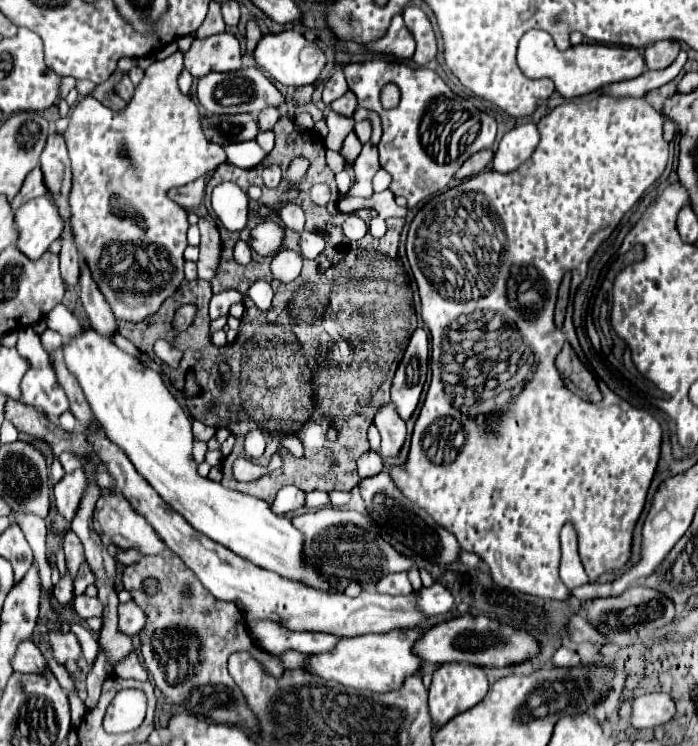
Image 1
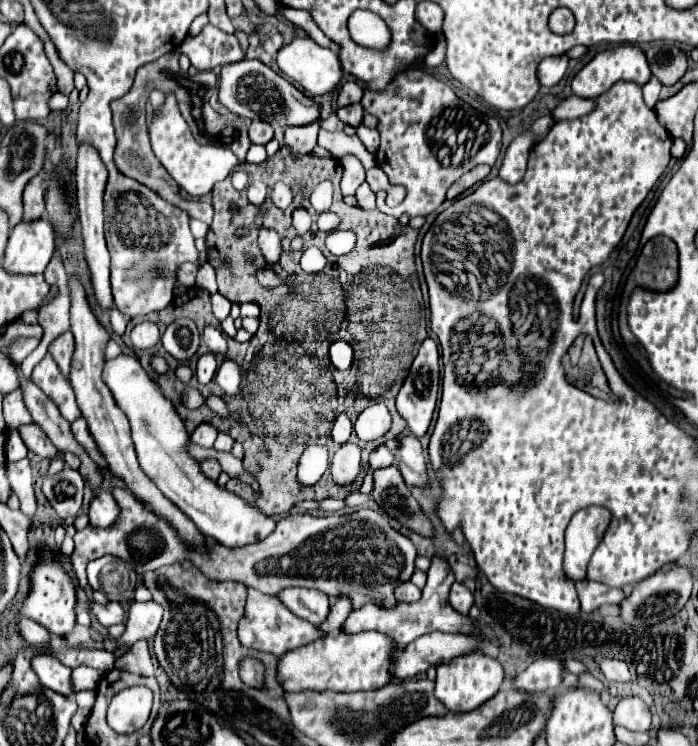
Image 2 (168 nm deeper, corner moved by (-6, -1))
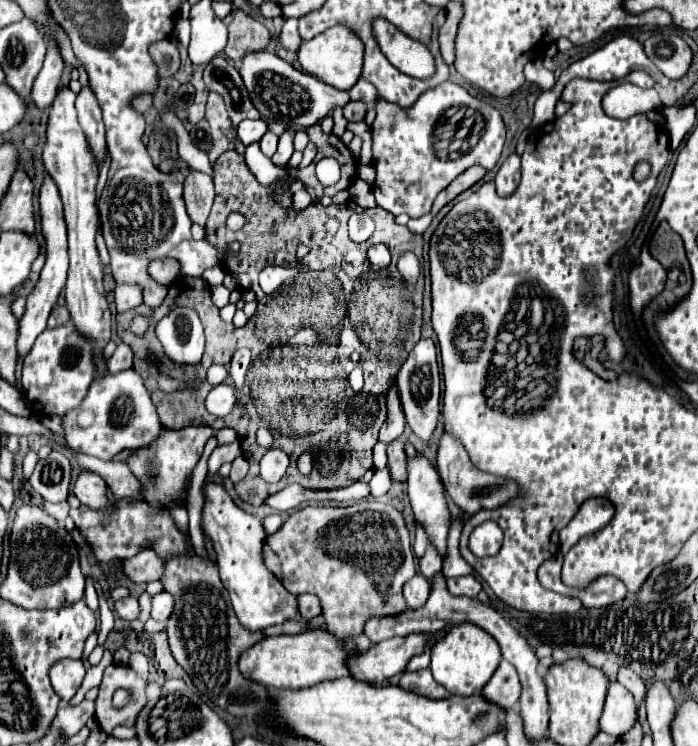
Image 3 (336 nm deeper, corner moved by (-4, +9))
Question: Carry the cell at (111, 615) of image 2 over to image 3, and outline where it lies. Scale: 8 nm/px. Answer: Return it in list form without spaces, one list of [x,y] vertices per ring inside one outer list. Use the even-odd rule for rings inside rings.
[[[125,597],[123,601],[117,601],[115,603],[115,609],[119,613],[121,619],[127,619],[127,621],[135,621],[141,613],[141,607],[139,607],[139,601],[135,597]]]

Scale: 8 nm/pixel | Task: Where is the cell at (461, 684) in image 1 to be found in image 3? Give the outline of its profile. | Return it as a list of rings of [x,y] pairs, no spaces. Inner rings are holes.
[[[459,623],[451,627],[447,635],[431,649],[431,673],[435,681],[441,683],[449,693],[461,697],[473,695],[479,689],[483,689],[483,685],[487,685],[487,681],[499,667],[499,663],[501,649],[497,641],[487,631],[475,627],[473,623]]]

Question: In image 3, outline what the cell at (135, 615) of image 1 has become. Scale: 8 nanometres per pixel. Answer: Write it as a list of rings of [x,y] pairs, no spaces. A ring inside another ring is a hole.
[[[163,591],[159,595],[153,595],[153,611],[151,611],[151,617],[157,619],[157,621],[167,621],[173,613],[173,607],[175,607],[175,599],[171,593]]]

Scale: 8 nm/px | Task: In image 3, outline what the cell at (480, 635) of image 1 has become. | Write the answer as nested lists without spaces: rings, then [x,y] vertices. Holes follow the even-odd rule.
[[[411,635],[411,637],[395,637],[373,645],[371,649],[357,653],[347,659],[347,669],[355,681],[363,683],[383,683],[405,671],[409,659],[423,651],[423,647],[431,641],[441,641],[443,635]]]

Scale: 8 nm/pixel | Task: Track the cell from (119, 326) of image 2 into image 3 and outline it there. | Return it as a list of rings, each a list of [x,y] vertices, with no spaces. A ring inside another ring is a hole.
[[[121,283],[115,287],[117,313],[125,313],[143,303],[143,289],[135,283]]]

